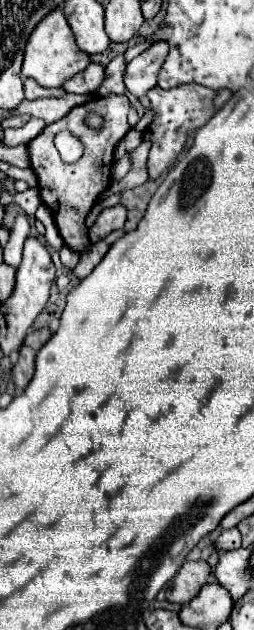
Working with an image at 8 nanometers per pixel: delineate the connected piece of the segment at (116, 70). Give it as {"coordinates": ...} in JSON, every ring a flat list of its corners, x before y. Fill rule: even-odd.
{"coordinates":[[117,55,107,67,105,67,105,79,101,87,95,91,99,97,107,95,125,95,125,85,123,85,123,73,125,73,125,59,123,55]]}

